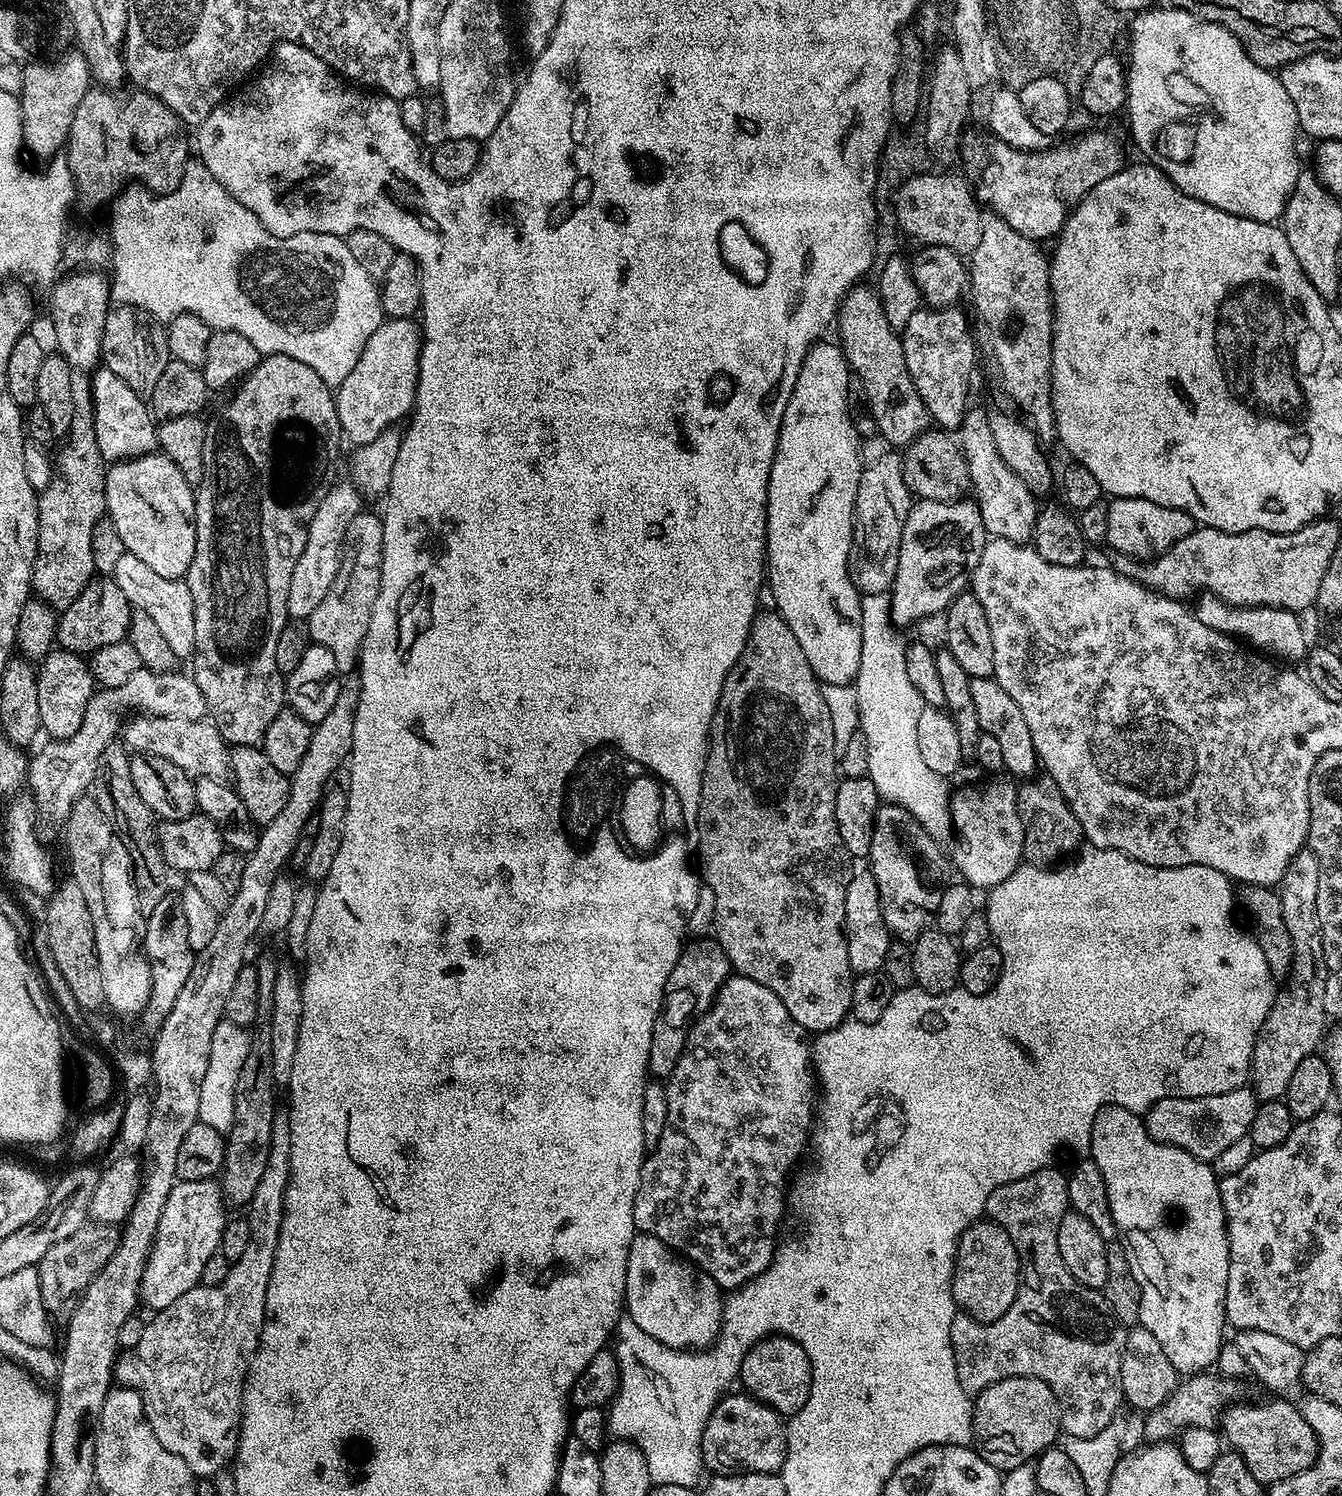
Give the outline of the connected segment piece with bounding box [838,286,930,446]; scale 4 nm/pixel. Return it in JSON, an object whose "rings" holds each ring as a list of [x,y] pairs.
{"rings":[[[853,286],[844,298],[838,313],[838,343],[848,360],[848,367],[860,379],[868,408],[880,432],[892,444],[907,446],[923,432],[929,431],[930,417],[914,382],[906,370],[903,339],[886,322],[879,291],[875,287]]]}

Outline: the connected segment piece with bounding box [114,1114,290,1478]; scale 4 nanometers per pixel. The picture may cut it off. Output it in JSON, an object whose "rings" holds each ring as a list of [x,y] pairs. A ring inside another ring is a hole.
{"rings":[[[287,1115],[274,1118],[270,1138],[270,1159],[266,1171],[258,1181],[254,1198],[246,1205],[246,1219],[250,1226],[250,1246],[242,1258],[229,1267],[226,1282],[218,1286],[197,1286],[178,1302],[159,1309],[142,1330],[138,1346],[121,1351],[116,1357],[114,1380],[117,1385],[132,1388],[142,1398],[144,1413],[158,1434],[158,1442],[178,1454],[196,1478],[215,1478],[235,1461],[240,1441],[240,1414],[244,1411],[244,1383],[248,1366],[260,1345],[260,1335],[266,1314],[266,1286],[270,1286],[270,1270],[274,1270],[274,1254],[278,1250],[278,1234],[284,1217],[284,1195],[290,1182],[290,1122]]]}

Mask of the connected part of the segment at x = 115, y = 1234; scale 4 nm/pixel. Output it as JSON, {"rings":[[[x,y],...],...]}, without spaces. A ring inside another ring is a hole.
{"rings":[[[88,1222],[83,1228],[74,1230],[70,1238],[62,1238],[62,1242],[50,1246],[46,1258],[42,1258],[38,1265],[42,1302],[46,1306],[49,1317],[67,1318],[71,1316],[82,1294],[98,1274],[98,1270],[102,1270],[102,1266],[110,1262],[119,1244],[120,1234],[113,1225]]]}

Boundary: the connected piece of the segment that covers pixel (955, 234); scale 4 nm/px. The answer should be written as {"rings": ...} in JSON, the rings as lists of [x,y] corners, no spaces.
{"rings":[[[925,170],[905,180],[899,188],[895,189],[897,227],[918,240],[919,245],[945,245],[963,256],[970,256],[981,242],[981,205],[976,202],[977,193],[960,176],[935,176],[931,170]]]}

